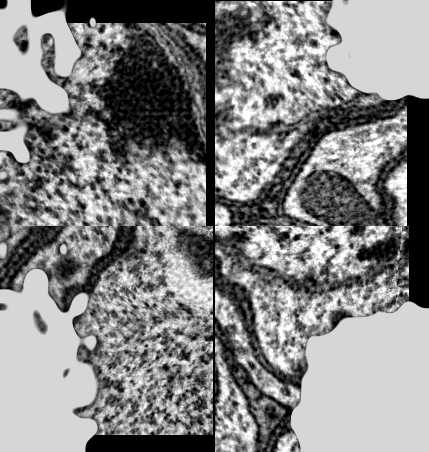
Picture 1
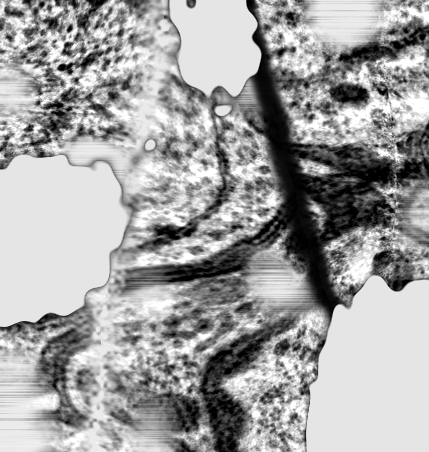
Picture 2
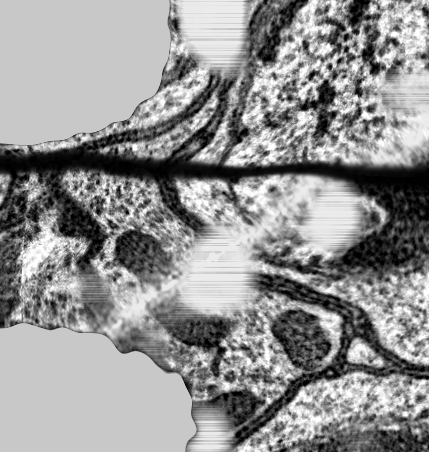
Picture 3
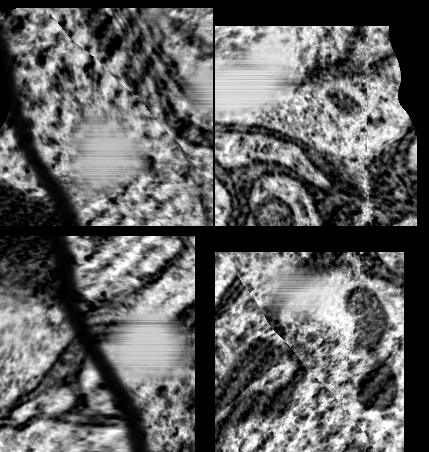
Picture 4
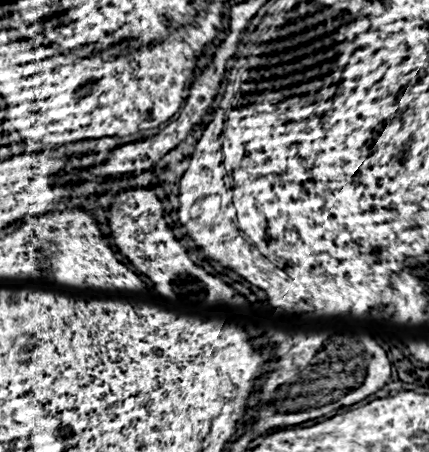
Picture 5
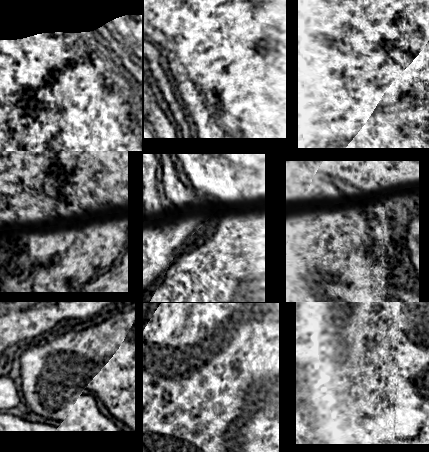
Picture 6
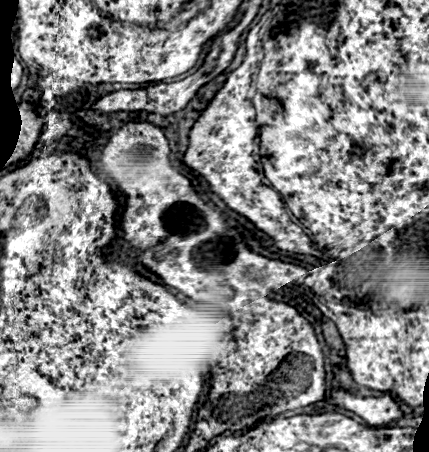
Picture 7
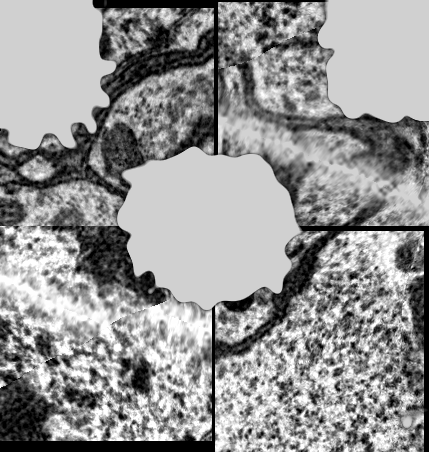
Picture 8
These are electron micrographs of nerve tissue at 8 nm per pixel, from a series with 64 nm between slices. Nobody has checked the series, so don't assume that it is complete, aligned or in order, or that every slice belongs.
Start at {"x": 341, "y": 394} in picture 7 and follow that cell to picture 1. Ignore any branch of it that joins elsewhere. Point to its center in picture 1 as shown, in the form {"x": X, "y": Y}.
{"x": 219, "y": 217}

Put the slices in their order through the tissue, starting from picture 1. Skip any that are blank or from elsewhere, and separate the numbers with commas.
1, 5, 8, 7, 2, 4, 3, 6

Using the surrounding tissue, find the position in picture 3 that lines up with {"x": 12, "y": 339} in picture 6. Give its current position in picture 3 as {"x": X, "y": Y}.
{"x": 354, "y": 299}

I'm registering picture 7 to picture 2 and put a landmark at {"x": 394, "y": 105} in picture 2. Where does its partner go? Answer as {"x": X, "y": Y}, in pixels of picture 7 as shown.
{"x": 52, "y": 39}

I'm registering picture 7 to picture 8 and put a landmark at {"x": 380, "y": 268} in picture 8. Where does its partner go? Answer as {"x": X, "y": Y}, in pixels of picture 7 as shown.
{"x": 59, "y": 220}

